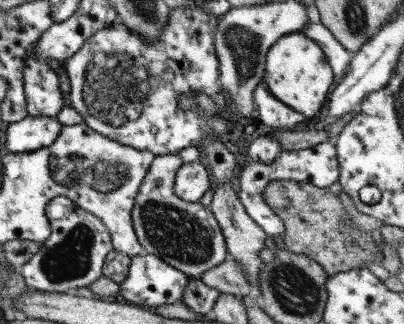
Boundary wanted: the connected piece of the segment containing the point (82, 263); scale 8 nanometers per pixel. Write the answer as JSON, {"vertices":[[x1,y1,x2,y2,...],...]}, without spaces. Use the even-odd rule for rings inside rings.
{"vertices":[[64,196,50,199,45,214,51,227,50,235,20,268,24,283,32,291,55,293,90,286,102,276,103,259,112,250,107,227]]}

